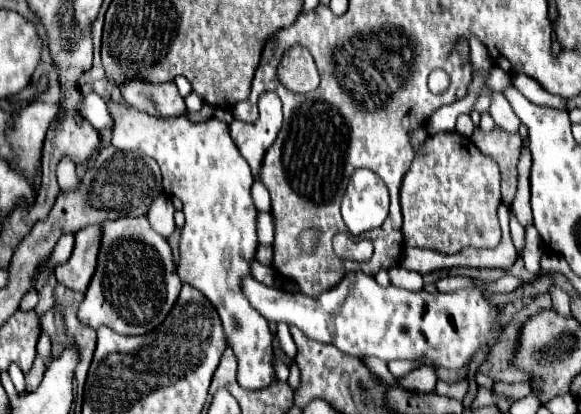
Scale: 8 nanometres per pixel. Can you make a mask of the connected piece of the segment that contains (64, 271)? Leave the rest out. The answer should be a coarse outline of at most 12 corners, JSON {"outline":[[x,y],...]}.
{"outline":[[101,227],[75,233],[69,261],[55,267],[61,285],[83,293],[93,277]]}

